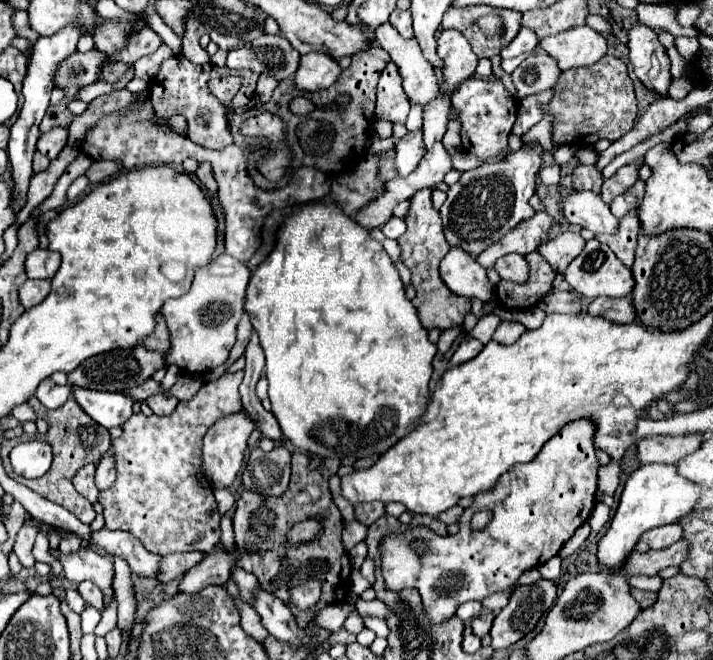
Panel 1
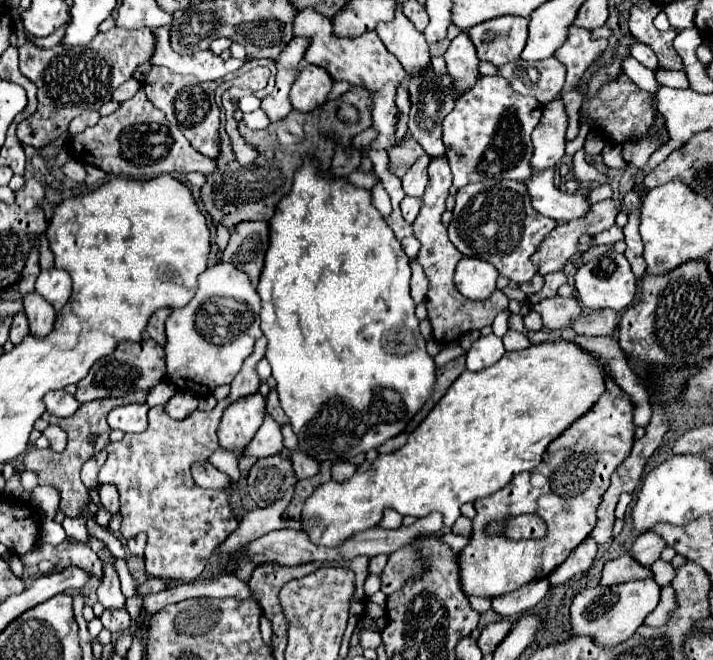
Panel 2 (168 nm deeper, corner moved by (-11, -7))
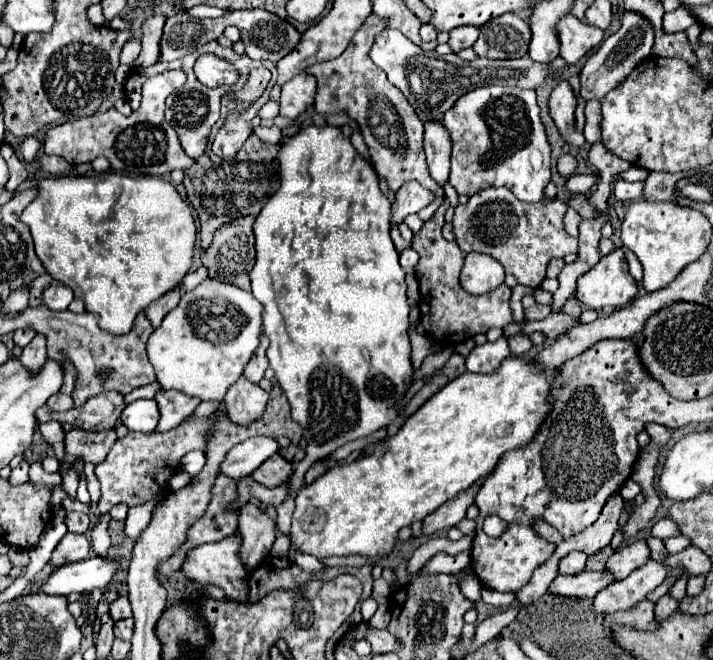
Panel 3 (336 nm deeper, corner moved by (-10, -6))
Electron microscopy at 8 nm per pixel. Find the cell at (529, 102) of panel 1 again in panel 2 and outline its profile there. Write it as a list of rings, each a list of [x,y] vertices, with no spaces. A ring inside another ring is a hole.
[[[577,25],[569,27],[569,37],[565,45],[555,53],[555,57],[559,57],[559,61],[567,67],[567,83],[563,87],[563,93],[577,87],[583,73],[605,51],[605,47],[607,39],[593,39],[587,29]]]

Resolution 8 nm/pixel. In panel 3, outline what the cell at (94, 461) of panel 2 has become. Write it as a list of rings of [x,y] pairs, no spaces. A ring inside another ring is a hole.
[[[70,430],[64,436],[64,448],[70,458],[82,456],[84,462],[98,466],[104,456],[110,452],[112,444],[116,442],[116,432],[84,432],[84,430]]]

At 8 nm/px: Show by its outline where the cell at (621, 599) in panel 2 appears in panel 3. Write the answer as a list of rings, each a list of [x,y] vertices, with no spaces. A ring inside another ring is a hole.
[[[648,560],[642,568],[634,570],[628,578],[612,582],[604,590],[600,590],[598,596],[594,598],[592,610],[596,614],[608,616],[632,608],[634,604],[642,602],[664,578],[666,578],[666,566]]]

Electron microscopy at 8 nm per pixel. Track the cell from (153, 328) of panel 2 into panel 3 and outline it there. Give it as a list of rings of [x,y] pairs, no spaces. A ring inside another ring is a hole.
[[[176,288],[176,290],[172,290],[172,292],[164,294],[160,300],[152,302],[152,304],[144,310],[146,318],[150,320],[150,324],[152,324],[154,328],[158,328],[158,326],[160,326],[160,322],[162,322],[162,318],[164,318],[170,310],[174,310],[174,306],[178,306],[180,296],[182,296],[182,294],[180,294],[180,290]]]

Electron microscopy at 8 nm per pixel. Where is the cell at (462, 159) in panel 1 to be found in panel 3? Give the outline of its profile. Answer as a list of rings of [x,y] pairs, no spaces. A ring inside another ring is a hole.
[[[382,30],[376,36],[372,46],[370,58],[376,66],[380,66],[392,84],[396,84],[402,94],[412,104],[414,112],[422,122],[440,122],[440,118],[454,108],[454,100],[472,92],[474,88],[500,84],[500,86],[518,86],[518,88],[538,88],[546,78],[556,74],[566,66],[566,62],[558,56],[550,64],[538,64],[528,56],[516,60],[490,60],[490,58],[476,58],[466,62],[456,54],[438,56],[436,52],[424,52],[420,46],[414,46],[402,32],[398,30]]]

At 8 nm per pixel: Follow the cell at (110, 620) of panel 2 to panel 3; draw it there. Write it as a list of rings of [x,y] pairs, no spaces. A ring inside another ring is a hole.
[[[132,618],[118,620],[118,624],[114,626],[114,634],[116,634],[116,638],[130,640],[130,636],[132,636],[132,628],[134,628],[134,620],[132,620]]]

